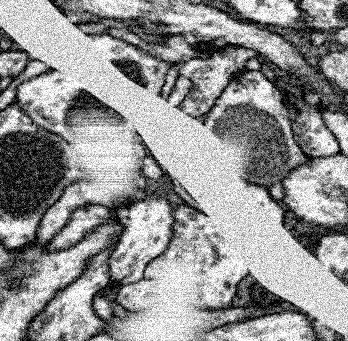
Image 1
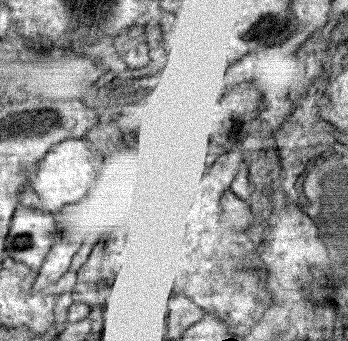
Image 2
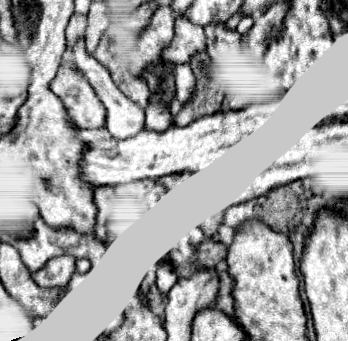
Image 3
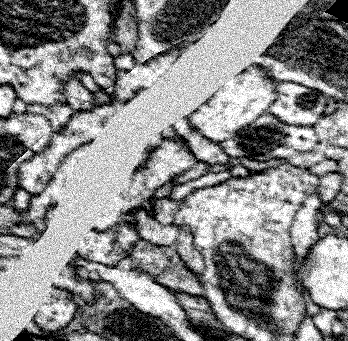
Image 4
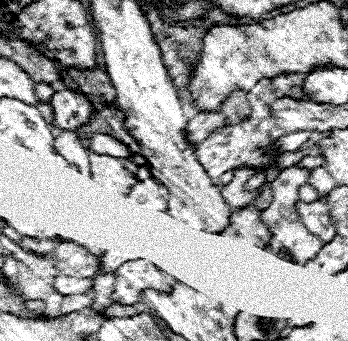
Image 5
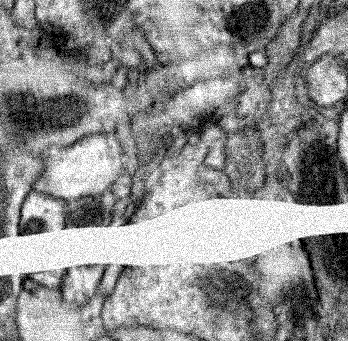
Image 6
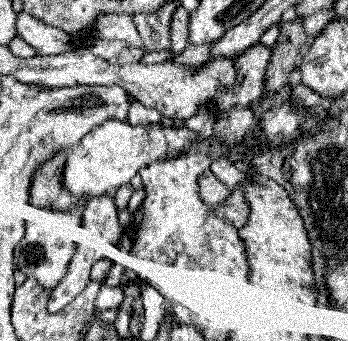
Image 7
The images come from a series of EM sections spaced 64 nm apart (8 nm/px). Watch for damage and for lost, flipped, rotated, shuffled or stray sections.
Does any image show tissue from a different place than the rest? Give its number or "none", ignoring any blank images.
1

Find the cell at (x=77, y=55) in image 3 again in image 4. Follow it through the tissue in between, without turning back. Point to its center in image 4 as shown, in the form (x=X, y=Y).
(x=241, y=228)

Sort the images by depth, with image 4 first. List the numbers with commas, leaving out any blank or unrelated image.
4, 6, 2, 7, 5, 3

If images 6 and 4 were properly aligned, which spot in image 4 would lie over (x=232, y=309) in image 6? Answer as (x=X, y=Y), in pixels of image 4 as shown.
(x=258, y=293)

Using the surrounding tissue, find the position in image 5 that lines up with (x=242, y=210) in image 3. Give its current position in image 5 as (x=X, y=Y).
(x=190, y=99)

